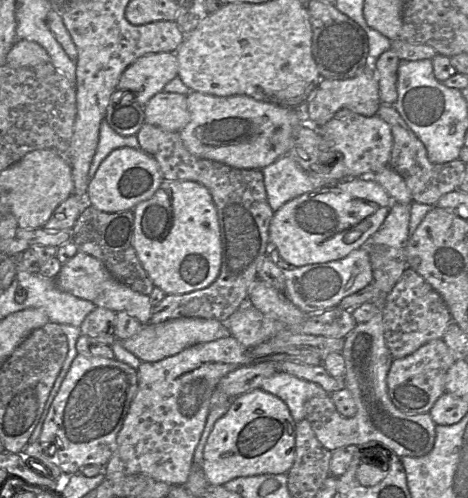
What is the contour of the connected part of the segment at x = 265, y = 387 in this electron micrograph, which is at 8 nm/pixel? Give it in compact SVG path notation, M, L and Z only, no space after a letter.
M277 372L263 380L260 389L280 398L287 405L295 424L305 418L306 403L311 398L330 395L318 384L285 372Z

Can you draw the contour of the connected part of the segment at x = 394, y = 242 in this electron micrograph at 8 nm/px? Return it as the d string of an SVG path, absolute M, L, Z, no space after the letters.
M394 202L380 229L370 238L369 246L404 247L410 224L410 206Z

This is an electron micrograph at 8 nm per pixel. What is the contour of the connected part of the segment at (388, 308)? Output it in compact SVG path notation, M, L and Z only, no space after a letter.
M407 267L383 305L383 334L393 360L405 358L429 341L442 339L451 321L441 295L422 276Z

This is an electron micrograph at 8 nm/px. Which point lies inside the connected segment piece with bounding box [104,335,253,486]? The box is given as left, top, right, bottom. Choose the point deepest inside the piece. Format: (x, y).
(159, 435)

